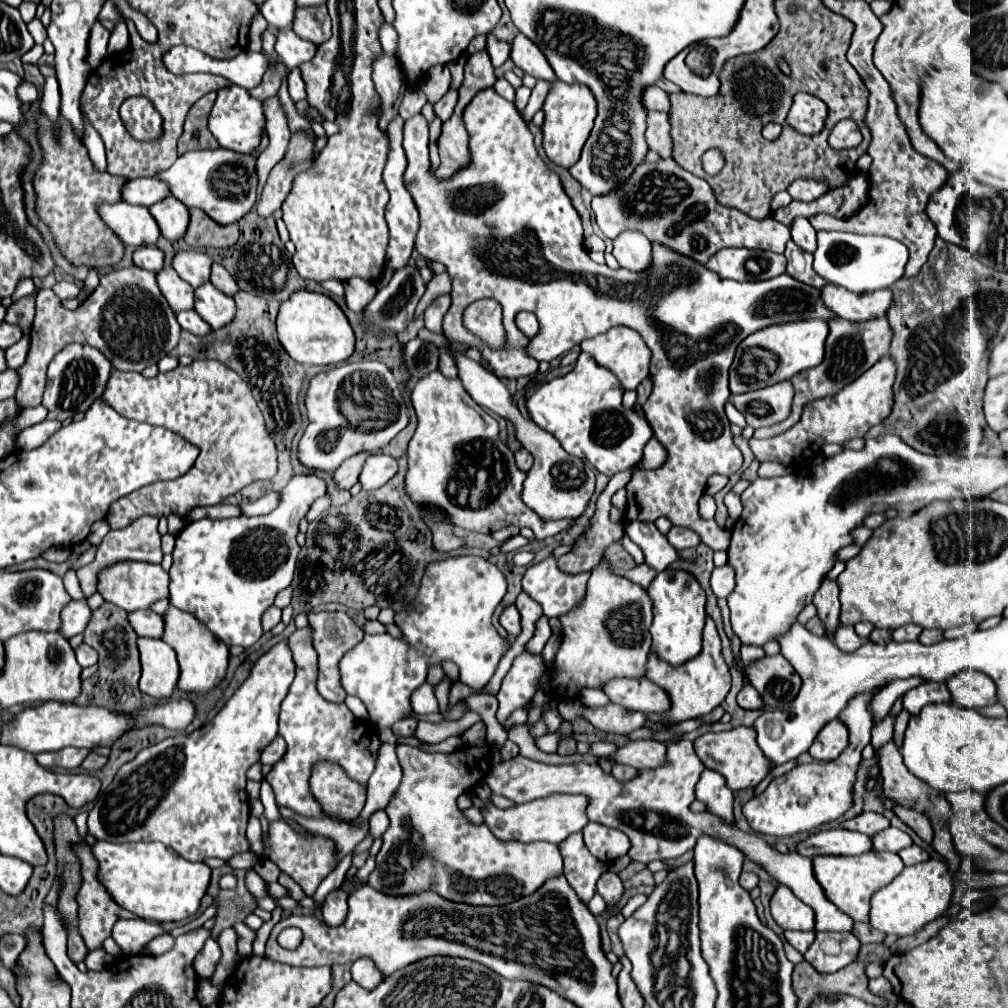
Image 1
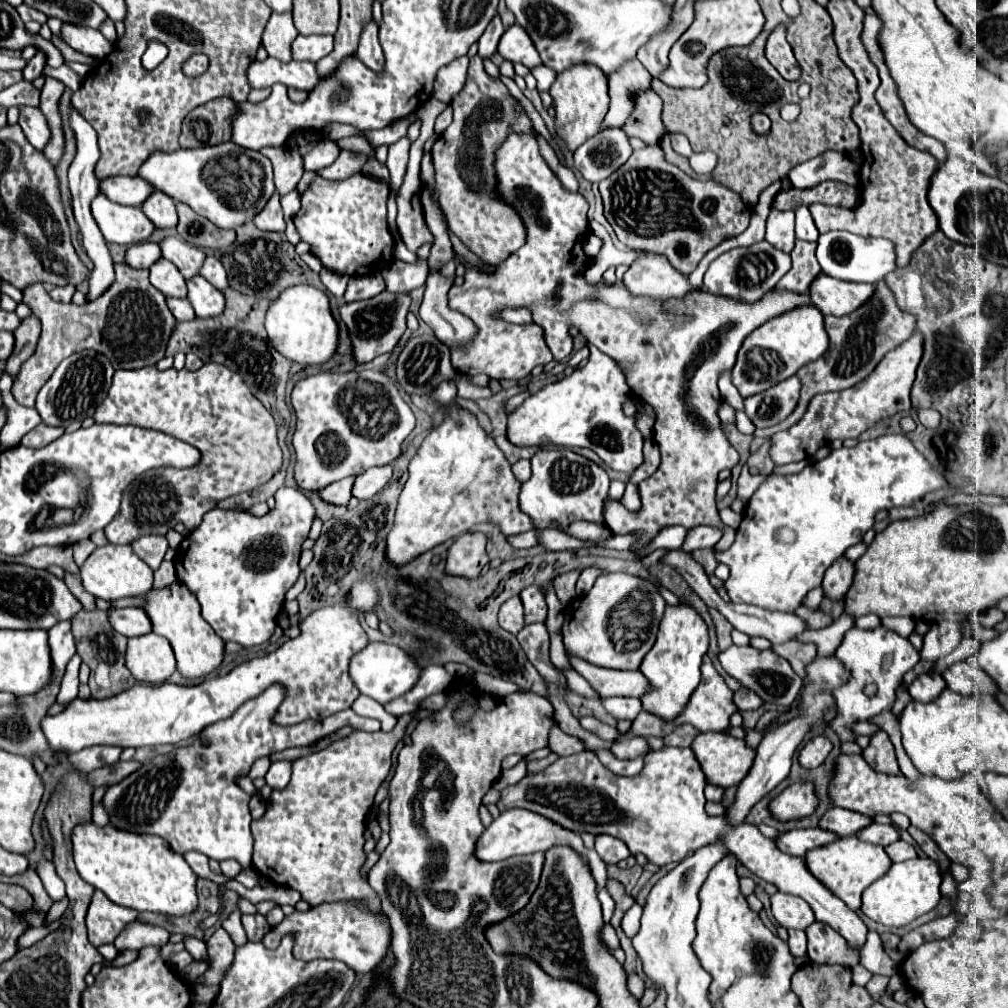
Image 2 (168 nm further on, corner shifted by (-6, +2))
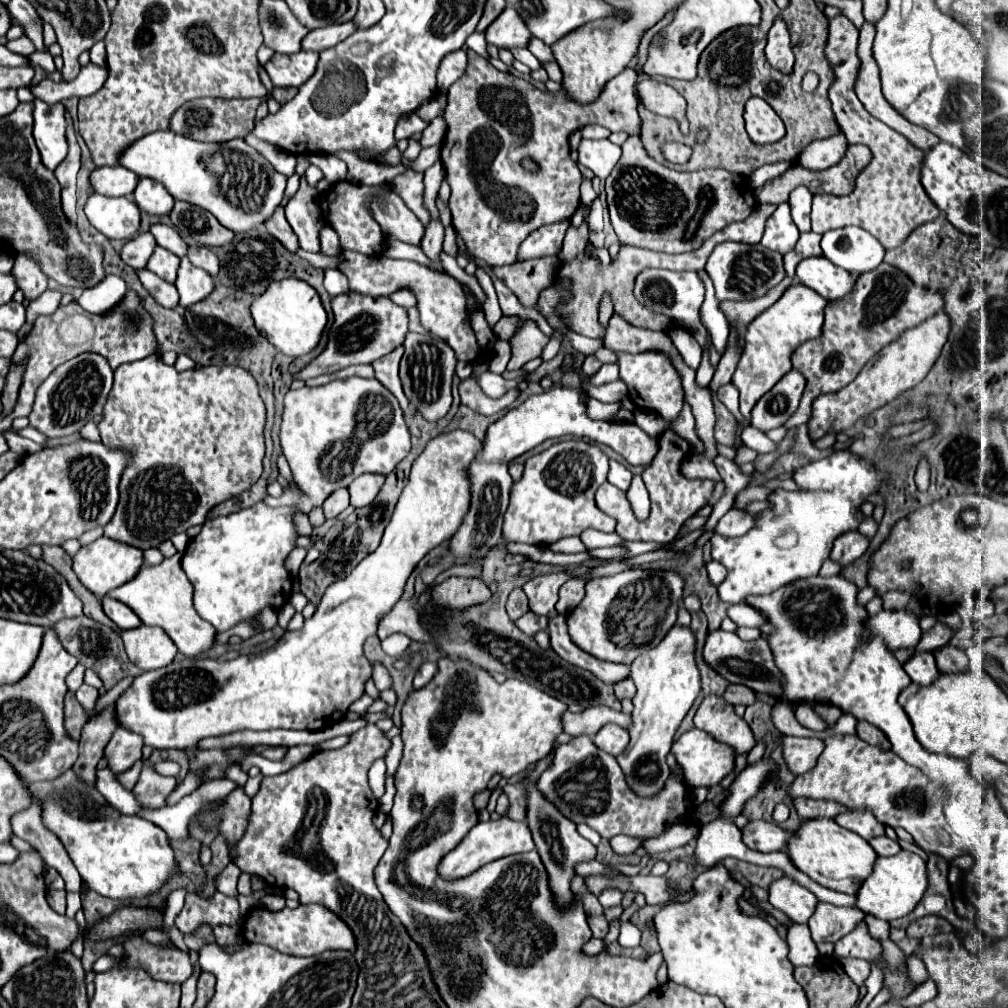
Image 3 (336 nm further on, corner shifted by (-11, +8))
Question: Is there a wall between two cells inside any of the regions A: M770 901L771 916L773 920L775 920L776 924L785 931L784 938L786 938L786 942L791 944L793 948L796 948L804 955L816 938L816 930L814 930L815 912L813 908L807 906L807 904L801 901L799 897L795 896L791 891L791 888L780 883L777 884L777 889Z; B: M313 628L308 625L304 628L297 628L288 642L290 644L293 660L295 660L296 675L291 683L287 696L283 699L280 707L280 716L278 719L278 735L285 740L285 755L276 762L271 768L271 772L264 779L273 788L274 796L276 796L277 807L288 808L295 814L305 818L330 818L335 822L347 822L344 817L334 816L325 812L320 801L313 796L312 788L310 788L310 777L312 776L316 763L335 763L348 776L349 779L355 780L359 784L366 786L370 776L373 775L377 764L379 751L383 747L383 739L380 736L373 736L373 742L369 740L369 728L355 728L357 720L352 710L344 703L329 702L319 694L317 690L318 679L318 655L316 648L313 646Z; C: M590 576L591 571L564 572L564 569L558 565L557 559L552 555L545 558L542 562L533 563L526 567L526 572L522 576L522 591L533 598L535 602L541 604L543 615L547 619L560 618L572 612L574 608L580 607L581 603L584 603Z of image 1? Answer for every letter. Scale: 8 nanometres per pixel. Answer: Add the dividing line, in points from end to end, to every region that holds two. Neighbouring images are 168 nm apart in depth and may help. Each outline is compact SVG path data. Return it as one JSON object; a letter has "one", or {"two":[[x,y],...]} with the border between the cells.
{"A":{"two":[[813,930],[787,929],[785,931]]},"B":"one","C":"one"}

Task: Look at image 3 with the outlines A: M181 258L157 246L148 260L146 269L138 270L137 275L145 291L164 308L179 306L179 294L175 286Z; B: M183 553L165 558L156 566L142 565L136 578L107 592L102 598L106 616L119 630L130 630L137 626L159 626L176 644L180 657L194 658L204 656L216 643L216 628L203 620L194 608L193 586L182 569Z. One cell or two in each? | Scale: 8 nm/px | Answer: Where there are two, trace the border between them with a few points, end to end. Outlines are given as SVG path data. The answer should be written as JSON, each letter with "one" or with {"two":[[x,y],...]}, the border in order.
{"A":{"two":[[146,269],[162,279],[174,283]]},"B":{"two":[[107,595],[125,603],[143,624]]}}

